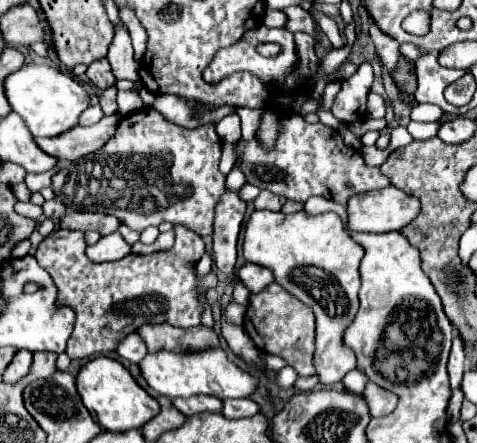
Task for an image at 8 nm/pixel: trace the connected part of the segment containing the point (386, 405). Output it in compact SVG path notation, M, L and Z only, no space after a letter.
M367 383L365 391L363 391L363 397L367 399L367 405L369 405L369 411L373 417L385 417L389 415L391 411L395 411L397 407L397 401L399 397L375 383Z

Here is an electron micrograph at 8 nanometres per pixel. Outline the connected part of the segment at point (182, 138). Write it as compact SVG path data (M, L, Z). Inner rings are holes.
M145 107L133 115L123 117L115 137L99 151L69 161L65 167L61 167L53 175L51 189L67 207L67 211L109 213L133 231L159 227L163 221L169 221L173 225L183 225L201 237L207 237L213 231L215 205L225 189L225 175L219 171L219 157L221 139L215 133L215 123L187 129L163 119L163 115L159 115L159 111L153 107Z

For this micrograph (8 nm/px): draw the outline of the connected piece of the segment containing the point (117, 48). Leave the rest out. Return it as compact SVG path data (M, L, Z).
M115 27L115 39L109 47L107 59L111 63L115 79L139 79L139 63L133 59L133 47L127 29Z

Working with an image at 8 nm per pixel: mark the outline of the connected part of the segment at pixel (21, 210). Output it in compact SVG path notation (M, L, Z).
M18 201L14 208L18 214L31 218L35 221L43 214L42 207L31 202Z

